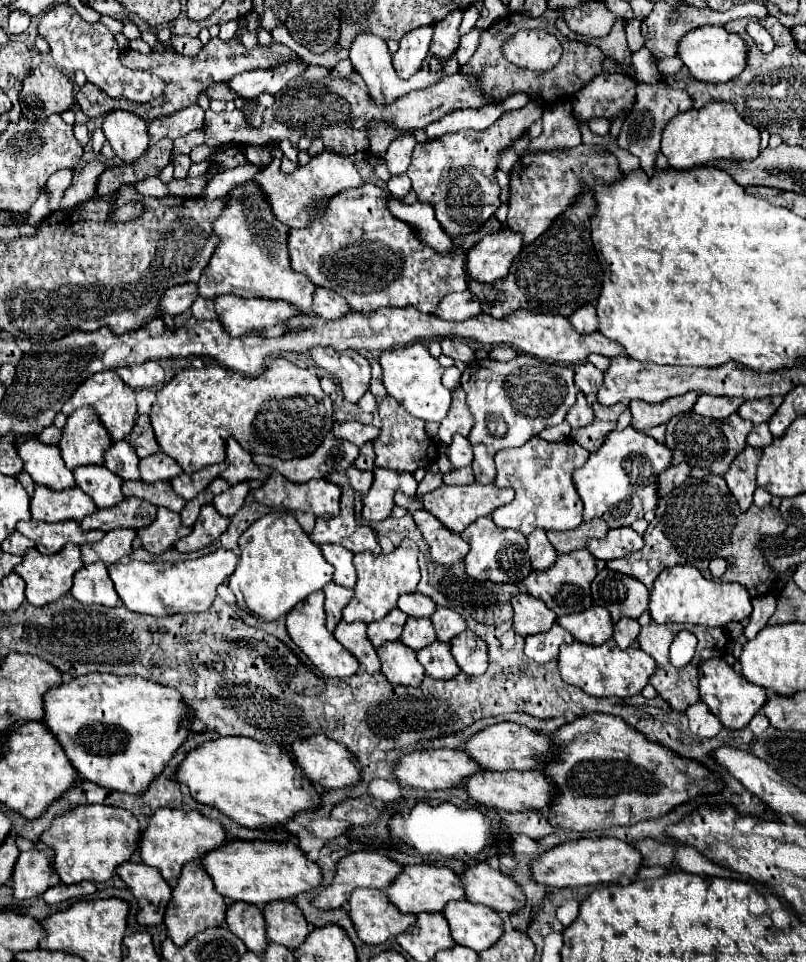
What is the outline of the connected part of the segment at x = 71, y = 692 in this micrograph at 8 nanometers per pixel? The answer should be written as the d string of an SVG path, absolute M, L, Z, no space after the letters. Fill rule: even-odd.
M91 673L75 677L71 683L63 683L47 693L43 723L53 731L53 735L57 735L57 741L85 781L121 793L145 793L151 781L163 773L175 751L187 741L189 707L185 705L181 693L173 687L165 687L135 675L117 677Z

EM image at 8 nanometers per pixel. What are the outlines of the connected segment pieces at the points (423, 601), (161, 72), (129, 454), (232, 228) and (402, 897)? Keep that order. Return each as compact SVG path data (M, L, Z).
M407 593L399 597L399 609L409 617L431 617L435 607L437 605L423 593Z
M215 37L207 45L203 45L203 49L195 57L187 57L187 55L181 55L181 53L173 53L173 51L163 51L163 53L151 51L149 55L143 55L143 53L127 49L127 51L121 53L121 63L125 67L139 69L139 71L149 71L149 73L161 77L167 85L159 99L143 105L143 109L145 109L143 115L147 119L171 115L175 111L181 111L181 109L193 105L197 95L213 83L223 83L223 81L231 79L233 75L239 75L239 73L251 71L251 69L273 69L273 67L285 65L293 59L299 59L299 55L295 51L291 51L289 47L281 45L281 43L257 45L255 49L245 49L239 39L231 39L229 43L223 43L219 37Z
M123 439L123 441L115 441L111 445L111 449L105 453L105 467L119 475L121 479L131 479L131 481L139 481L139 457L135 455L135 451L131 449L131 445Z
M249 181L239 189L231 191L231 205L221 213L221 217L213 223L215 235L219 237L219 245L201 275L199 295L205 299L213 299L223 293L233 293L239 297L261 297L285 301L297 307L301 313L311 313L315 285L303 275L291 269L287 259L287 225L279 225L271 213L267 213L267 205L263 205L263 197L259 197L259 189Z
M407 865L403 873L393 881L393 885L387 889L387 897L391 897L391 903L395 903L403 913L437 913L443 911L449 901L463 901L465 889L463 881L457 873L453 873L449 867L433 867L433 865Z

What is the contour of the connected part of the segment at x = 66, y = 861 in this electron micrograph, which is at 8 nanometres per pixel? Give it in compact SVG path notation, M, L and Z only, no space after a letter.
M79 805L67 815L59 815L53 821L53 827L41 837L41 843L55 851L55 869L61 883L105 883L115 875L115 869L129 861L129 857L137 851L139 837L141 829L133 813L109 805Z

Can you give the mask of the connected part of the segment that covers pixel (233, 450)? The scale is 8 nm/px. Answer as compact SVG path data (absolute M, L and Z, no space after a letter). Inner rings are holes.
M227 439L227 459L225 459L225 471L221 473L223 479L227 479L231 485L251 479L265 481L267 475L253 463L251 453L245 451L235 439Z

